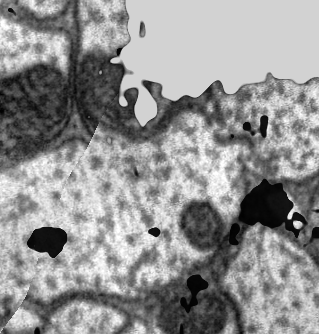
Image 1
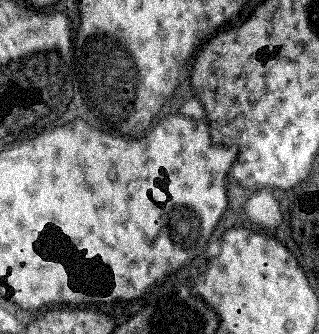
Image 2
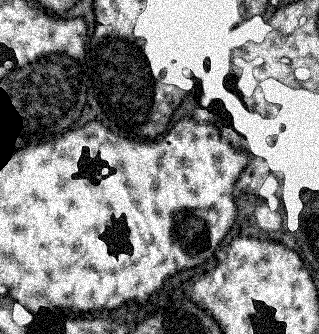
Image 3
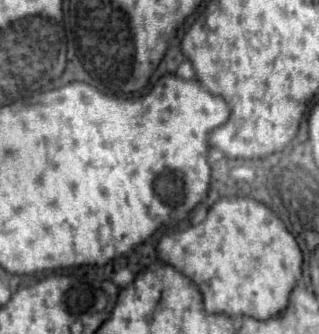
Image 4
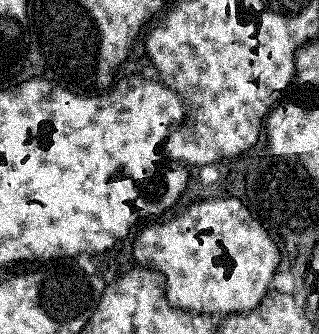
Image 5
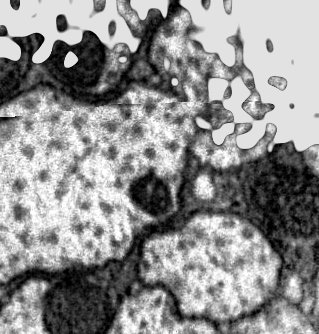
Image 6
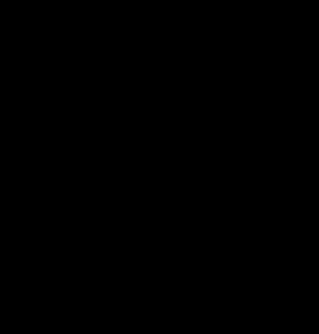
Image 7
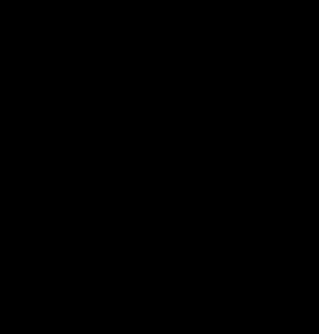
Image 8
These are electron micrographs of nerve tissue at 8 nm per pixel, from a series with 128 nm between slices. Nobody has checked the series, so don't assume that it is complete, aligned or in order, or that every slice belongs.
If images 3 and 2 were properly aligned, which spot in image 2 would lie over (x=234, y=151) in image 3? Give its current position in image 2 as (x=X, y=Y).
(x=215, y=137)

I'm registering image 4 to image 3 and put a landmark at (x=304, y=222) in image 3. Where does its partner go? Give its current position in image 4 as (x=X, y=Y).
(x=293, y=185)

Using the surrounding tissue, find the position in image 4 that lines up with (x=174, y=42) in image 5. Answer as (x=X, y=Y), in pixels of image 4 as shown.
(x=203, y=32)

